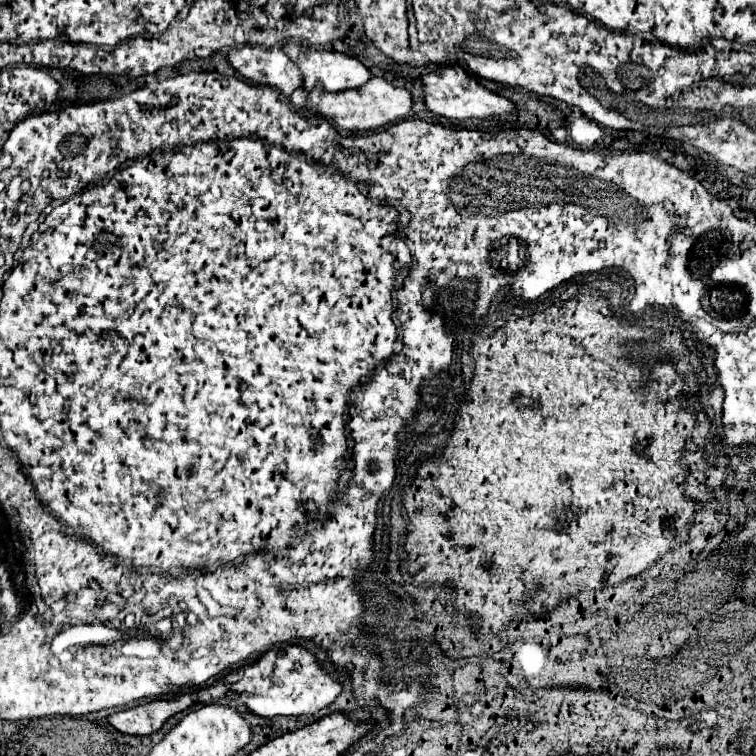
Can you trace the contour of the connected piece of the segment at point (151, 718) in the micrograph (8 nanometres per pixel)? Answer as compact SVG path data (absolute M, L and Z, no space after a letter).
M180 696L172 700L156 699L142 706L136 706L132 710L116 712L108 716L108 722L122 734L150 736L152 732L158 732L168 718L172 718L182 710L184 704L180 704Z

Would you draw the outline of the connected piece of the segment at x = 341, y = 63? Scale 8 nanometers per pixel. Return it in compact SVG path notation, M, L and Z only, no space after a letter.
M292 40L284 44L284 52L302 70L306 92L310 92L316 82L320 82L328 92L340 92L346 88L358 88L372 78L370 70L360 60L340 52L314 50Z

